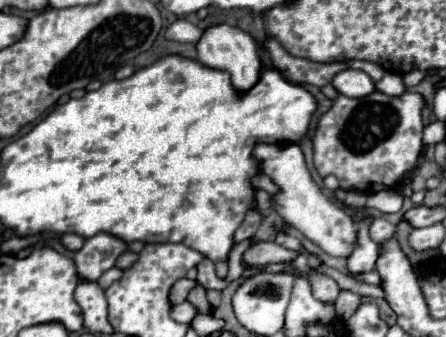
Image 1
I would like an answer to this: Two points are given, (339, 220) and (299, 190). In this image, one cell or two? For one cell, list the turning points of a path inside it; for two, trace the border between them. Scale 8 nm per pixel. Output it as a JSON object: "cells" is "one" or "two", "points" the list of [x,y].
{"cells":"one","points":[[320,202]]}

